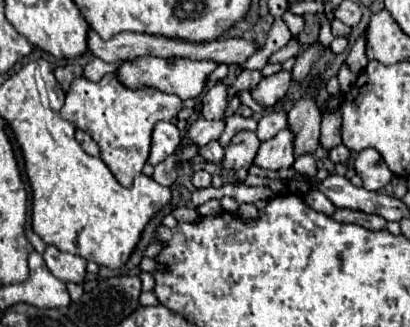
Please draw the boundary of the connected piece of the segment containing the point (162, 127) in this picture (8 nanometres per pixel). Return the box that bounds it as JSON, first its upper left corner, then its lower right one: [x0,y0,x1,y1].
[148,121,182,165]

